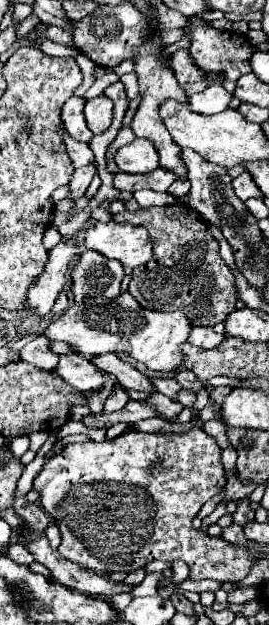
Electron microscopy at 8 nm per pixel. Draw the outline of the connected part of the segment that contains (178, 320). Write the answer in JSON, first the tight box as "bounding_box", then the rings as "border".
{"bounding_box":[43,292,191,372],"border":[[[125,292],[115,300],[107,300],[103,304],[95,304],[87,300],[83,304],[71,306],[57,320],[49,322],[43,334],[51,342],[59,340],[79,348],[81,356],[85,358],[91,358],[95,354],[107,354],[107,352],[125,352],[131,358],[143,362],[149,370],[175,372],[185,362],[185,356],[179,346],[187,342],[189,326],[191,322],[185,318],[183,312],[145,310],[133,300],[129,292]]]}

